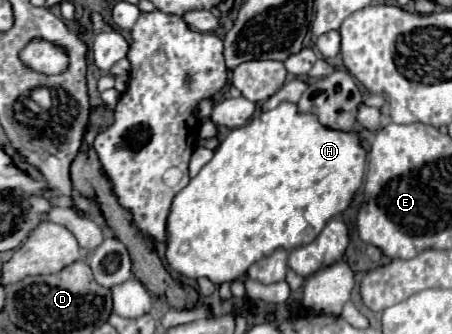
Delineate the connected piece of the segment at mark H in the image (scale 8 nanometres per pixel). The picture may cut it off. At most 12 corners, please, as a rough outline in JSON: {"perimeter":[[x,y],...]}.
{"perimeter":[[295,103],[231,129],[173,199],[167,263],[243,279],[363,183],[357,131]]}

